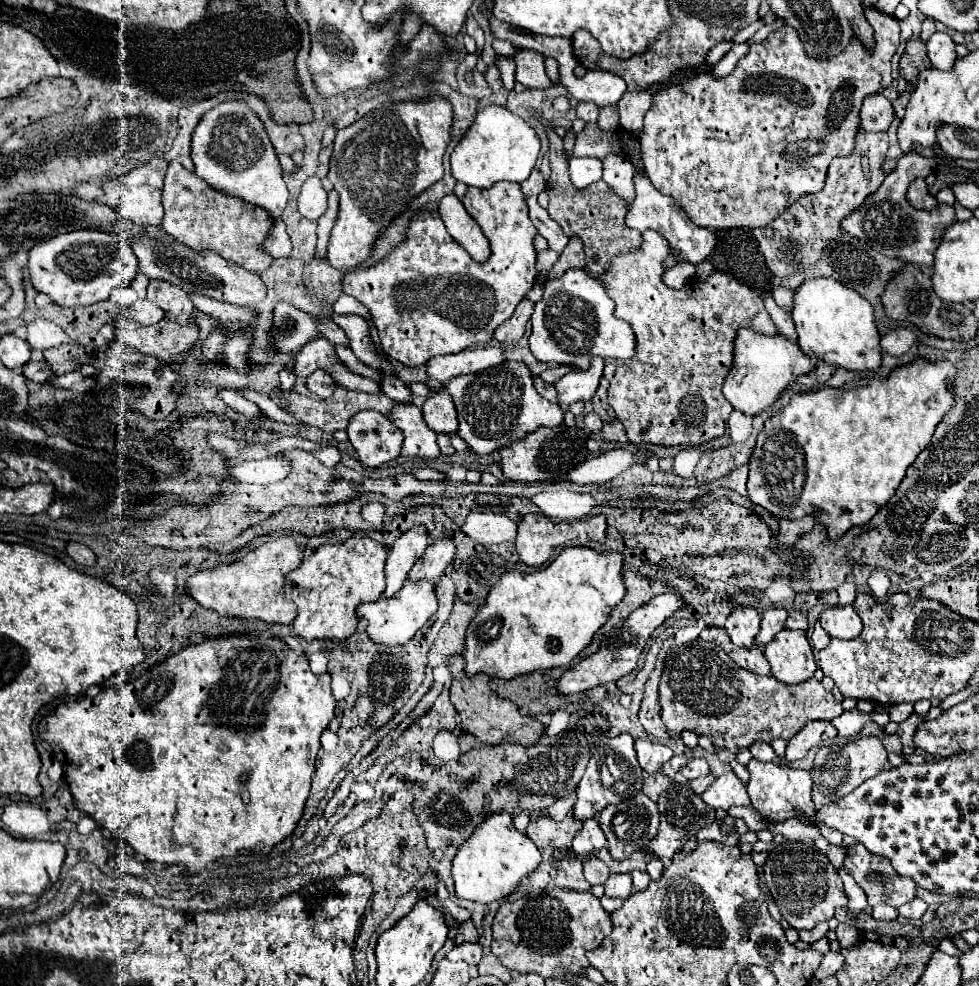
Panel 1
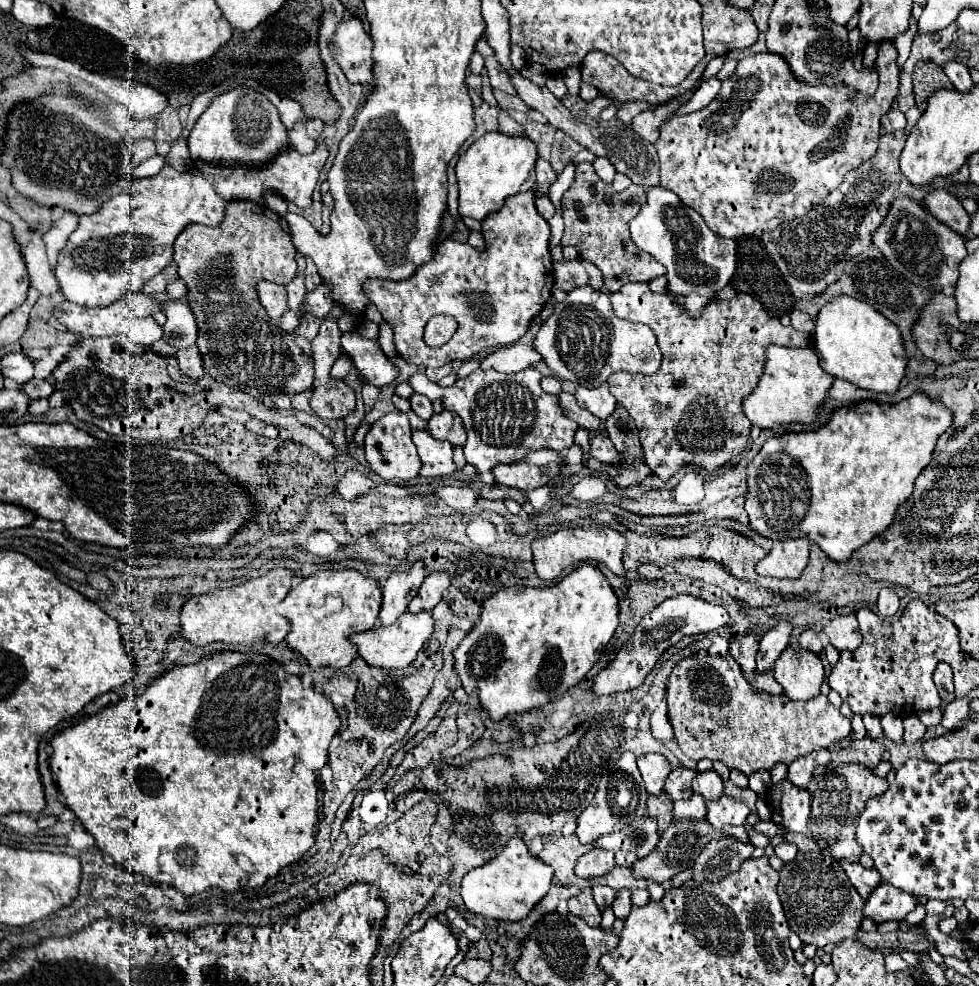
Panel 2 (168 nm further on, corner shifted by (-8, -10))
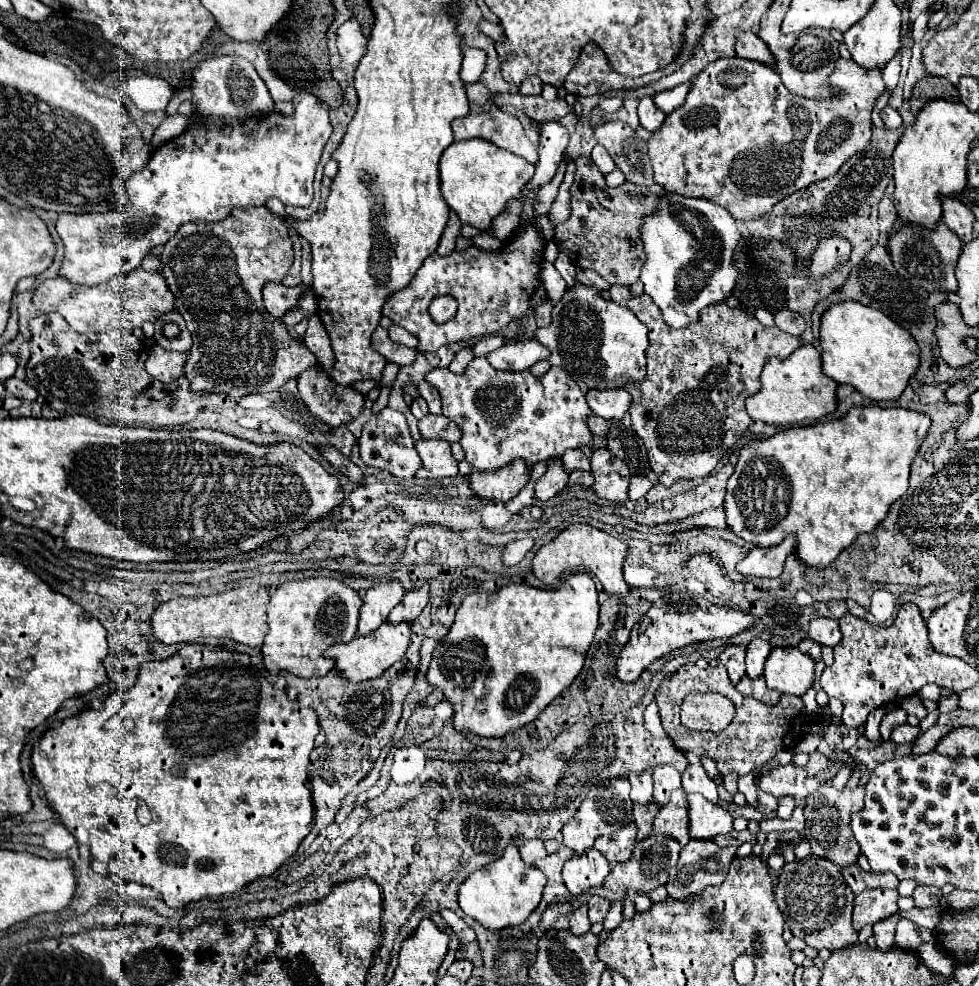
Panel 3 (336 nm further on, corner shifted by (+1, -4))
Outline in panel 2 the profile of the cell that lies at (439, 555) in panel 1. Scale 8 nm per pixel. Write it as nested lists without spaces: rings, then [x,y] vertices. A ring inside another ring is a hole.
[[[431,572],[425,582],[421,584],[417,596],[411,600],[409,610],[421,612],[421,610],[433,610],[437,602],[447,594],[447,588],[451,584],[451,578],[447,572]]]

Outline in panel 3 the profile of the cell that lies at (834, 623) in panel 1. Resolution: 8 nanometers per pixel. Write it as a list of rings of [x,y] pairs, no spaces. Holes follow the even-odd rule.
[[[814,618],[808,626],[808,638],[820,646],[836,646],[840,640],[840,628],[836,618]]]

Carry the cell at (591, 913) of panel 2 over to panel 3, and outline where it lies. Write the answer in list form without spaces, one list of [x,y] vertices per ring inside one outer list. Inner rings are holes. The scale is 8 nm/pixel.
[[[582,904],[578,910],[574,910],[570,914],[570,932],[574,932],[574,936],[582,936],[586,932],[590,932],[590,920],[588,920],[588,906]]]

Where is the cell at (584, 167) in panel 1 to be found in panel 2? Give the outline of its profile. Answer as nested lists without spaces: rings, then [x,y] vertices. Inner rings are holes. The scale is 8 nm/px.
[[[595,158],[593,168],[595,168],[595,174],[599,174],[599,178],[601,178],[603,182],[607,182],[607,184],[613,182],[615,168],[613,168],[613,164],[611,164],[607,158]]]

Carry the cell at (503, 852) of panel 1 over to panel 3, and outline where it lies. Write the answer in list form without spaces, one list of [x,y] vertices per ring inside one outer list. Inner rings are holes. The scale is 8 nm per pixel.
[[[508,846],[504,854],[488,866],[470,874],[458,890],[458,902],[466,916],[474,918],[488,930],[502,930],[508,926],[522,924],[530,912],[540,904],[546,876],[534,866],[526,866],[516,846]]]

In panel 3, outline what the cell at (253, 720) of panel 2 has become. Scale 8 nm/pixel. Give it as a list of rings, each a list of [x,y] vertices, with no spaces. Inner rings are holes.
[[[188,644],[166,660],[142,664],[136,684],[126,692],[112,694],[100,710],[84,710],[78,716],[66,718],[58,728],[44,732],[40,742],[32,750],[32,770],[34,776],[40,780],[42,792],[52,810],[60,814],[62,824],[74,834],[78,844],[90,846],[90,856],[104,862],[108,866],[108,874],[116,874],[122,882],[138,882],[160,892],[164,902],[170,908],[178,910],[206,896],[234,894],[246,884],[254,882],[254,878],[268,876],[270,870],[276,870],[276,864],[282,864],[296,852],[296,848],[312,828],[314,804],[306,770],[318,732],[320,726],[316,712],[312,708],[300,708],[298,702],[290,702],[286,692],[274,692],[272,684],[250,664],[250,658],[246,654],[228,652],[224,648],[212,650],[210,646]],[[140,802],[144,802],[150,810],[152,820],[148,824],[140,824],[136,816]]]

